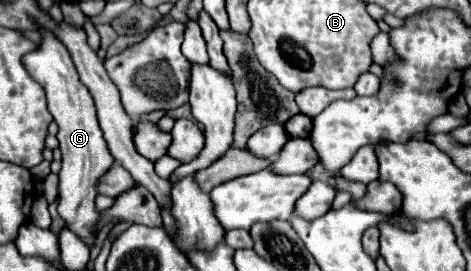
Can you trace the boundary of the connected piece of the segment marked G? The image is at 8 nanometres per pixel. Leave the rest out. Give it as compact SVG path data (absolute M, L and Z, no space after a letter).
M39 28L41 42L37 44L35 50L27 52L23 56L23 66L27 72L43 86L49 102L49 112L55 118L59 132L59 150L63 154L63 168L59 172L59 214L65 220L65 226L71 228L87 246L93 246L93 226L99 220L99 214L95 210L95 184L97 180L111 168L115 162L103 132L97 124L97 112L93 108L93 98L89 96L89 90L85 84L81 84L77 68L63 46L63 42L49 30L49 28Z

